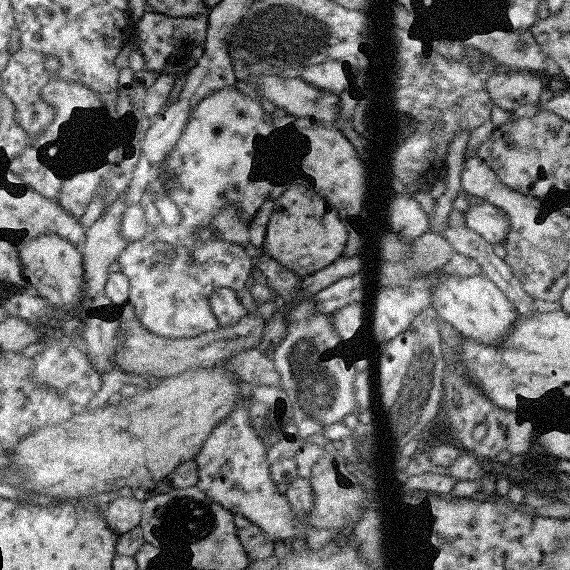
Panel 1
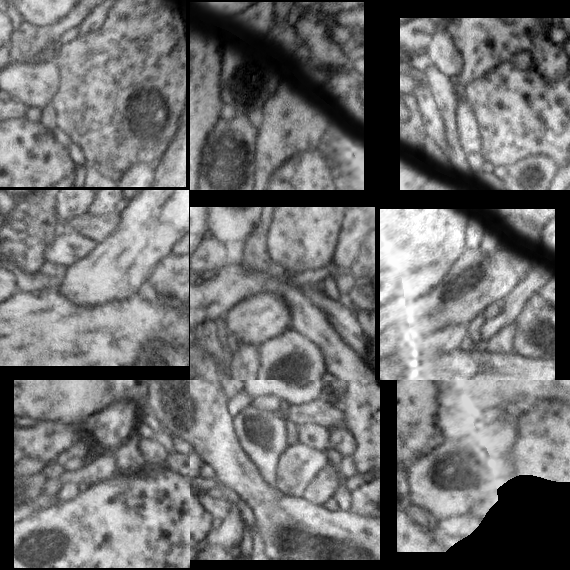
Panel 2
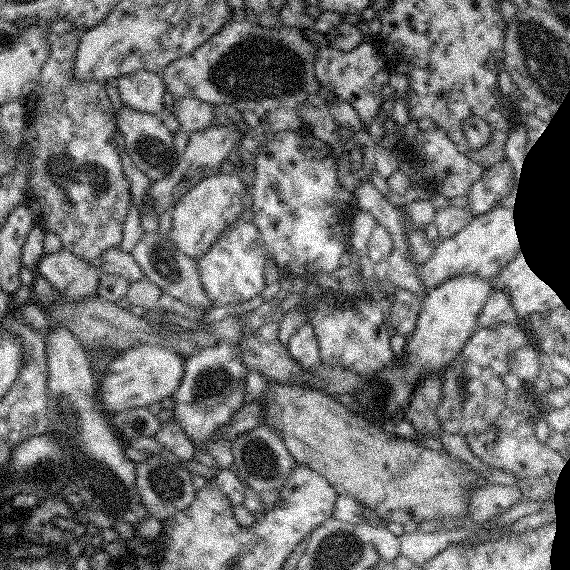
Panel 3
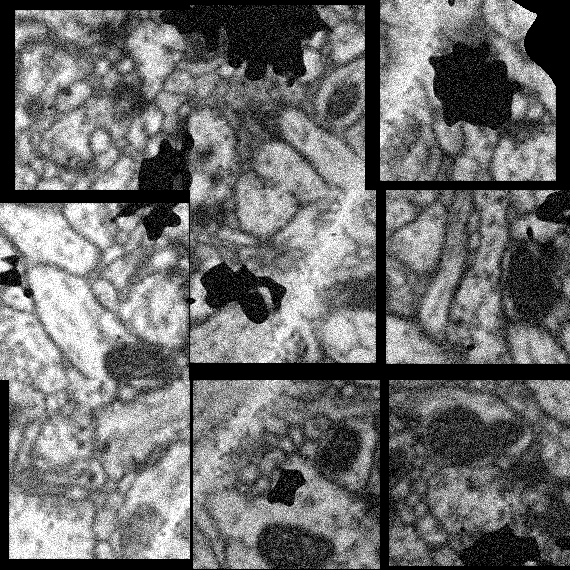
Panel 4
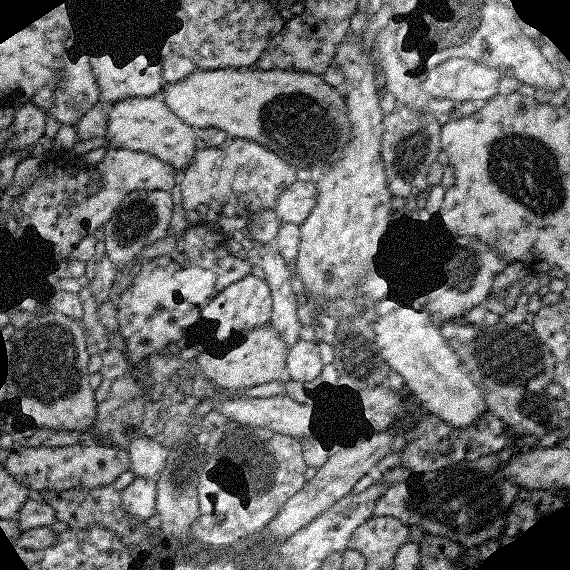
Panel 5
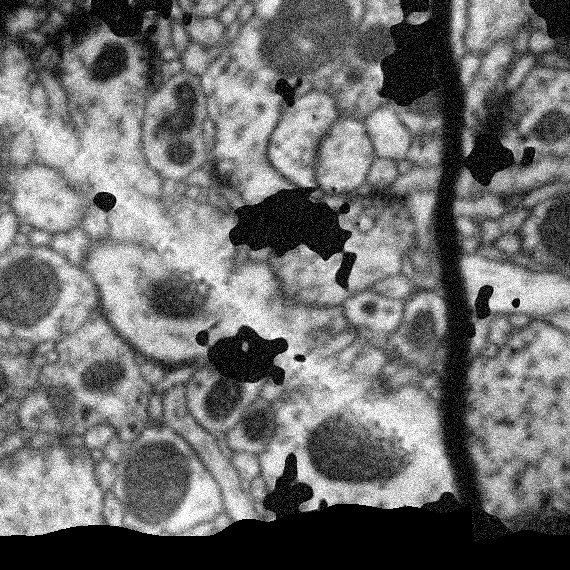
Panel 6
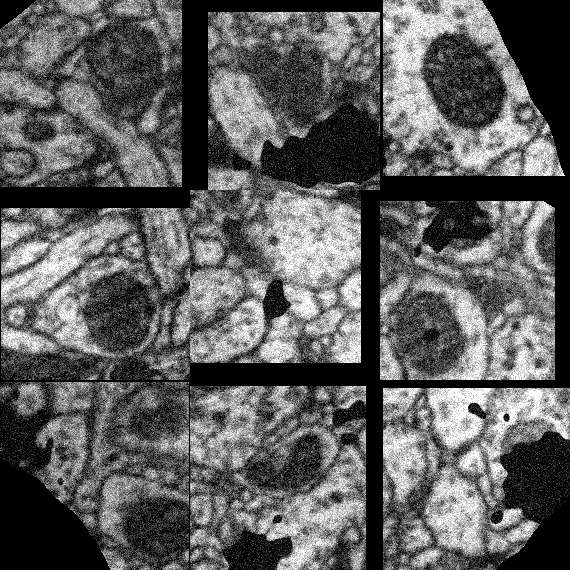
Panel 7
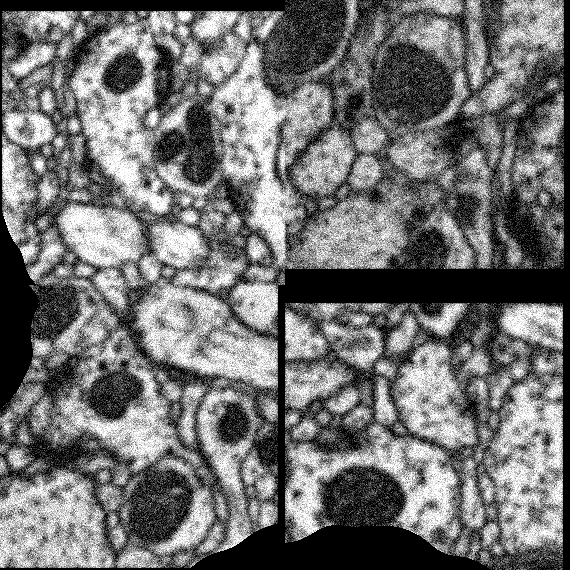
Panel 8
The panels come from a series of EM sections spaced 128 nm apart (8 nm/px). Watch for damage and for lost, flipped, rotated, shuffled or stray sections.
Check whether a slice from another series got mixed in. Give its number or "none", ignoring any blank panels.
none

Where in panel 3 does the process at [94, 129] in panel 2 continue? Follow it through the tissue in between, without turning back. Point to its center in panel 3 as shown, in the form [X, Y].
[77, 188]

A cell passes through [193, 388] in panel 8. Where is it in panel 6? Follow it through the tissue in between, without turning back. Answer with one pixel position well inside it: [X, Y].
[176, 417]

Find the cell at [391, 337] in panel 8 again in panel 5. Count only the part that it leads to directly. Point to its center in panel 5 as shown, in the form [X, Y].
[460, 280]

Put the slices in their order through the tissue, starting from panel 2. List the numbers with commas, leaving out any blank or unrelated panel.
2, 1, 3, 4, 5, 7, 6, 8

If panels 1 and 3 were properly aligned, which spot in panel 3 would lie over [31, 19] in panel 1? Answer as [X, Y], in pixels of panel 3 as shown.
[478, 45]

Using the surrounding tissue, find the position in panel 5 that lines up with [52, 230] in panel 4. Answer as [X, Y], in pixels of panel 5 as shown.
[127, 130]

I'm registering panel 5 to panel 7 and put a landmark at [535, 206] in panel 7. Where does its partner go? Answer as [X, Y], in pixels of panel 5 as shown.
[461, 65]

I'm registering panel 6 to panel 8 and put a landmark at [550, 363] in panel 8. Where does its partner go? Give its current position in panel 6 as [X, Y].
[516, 329]

